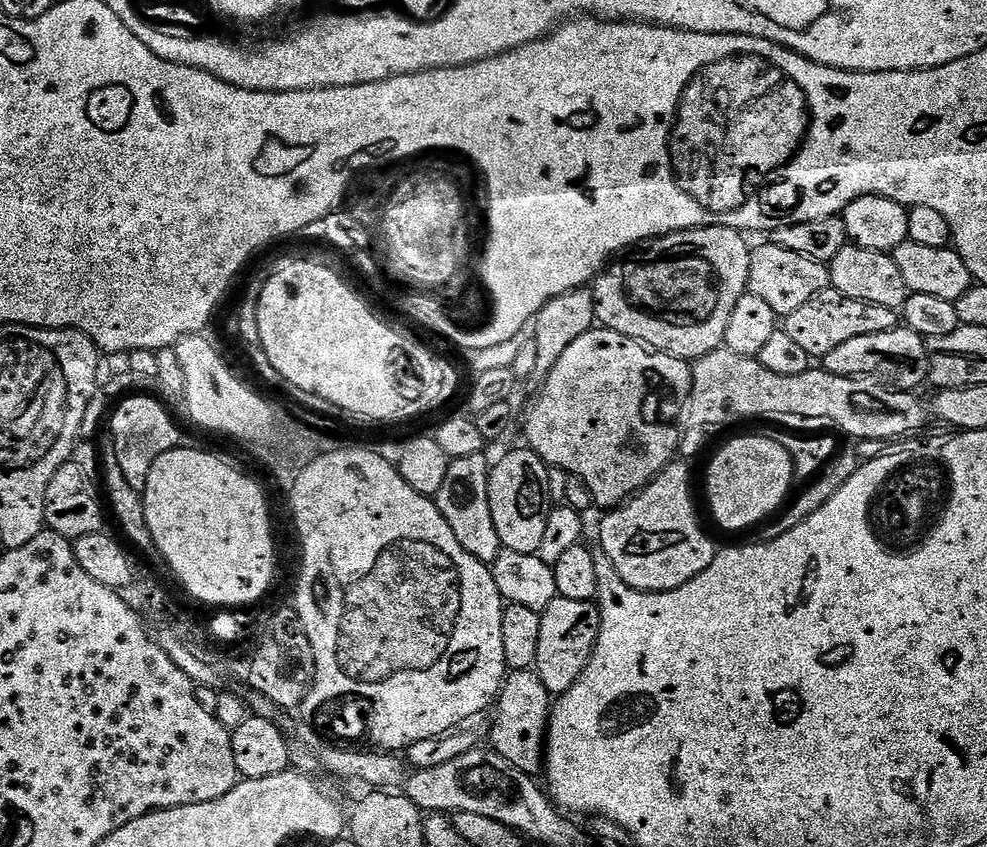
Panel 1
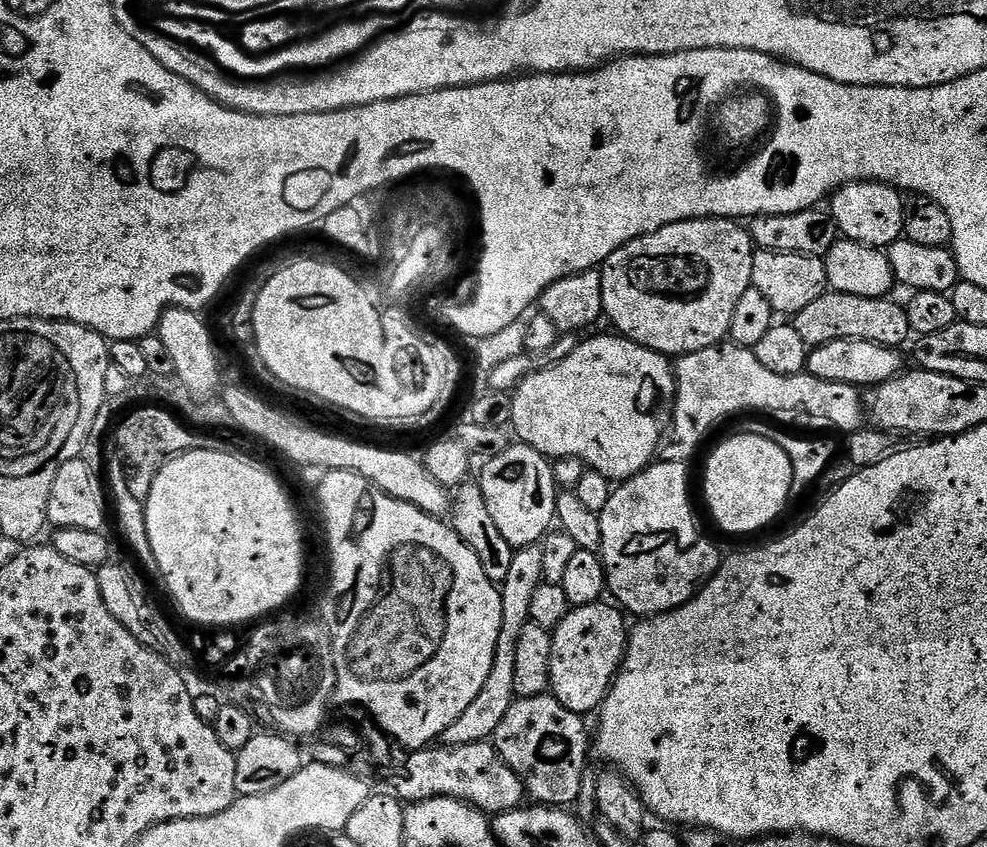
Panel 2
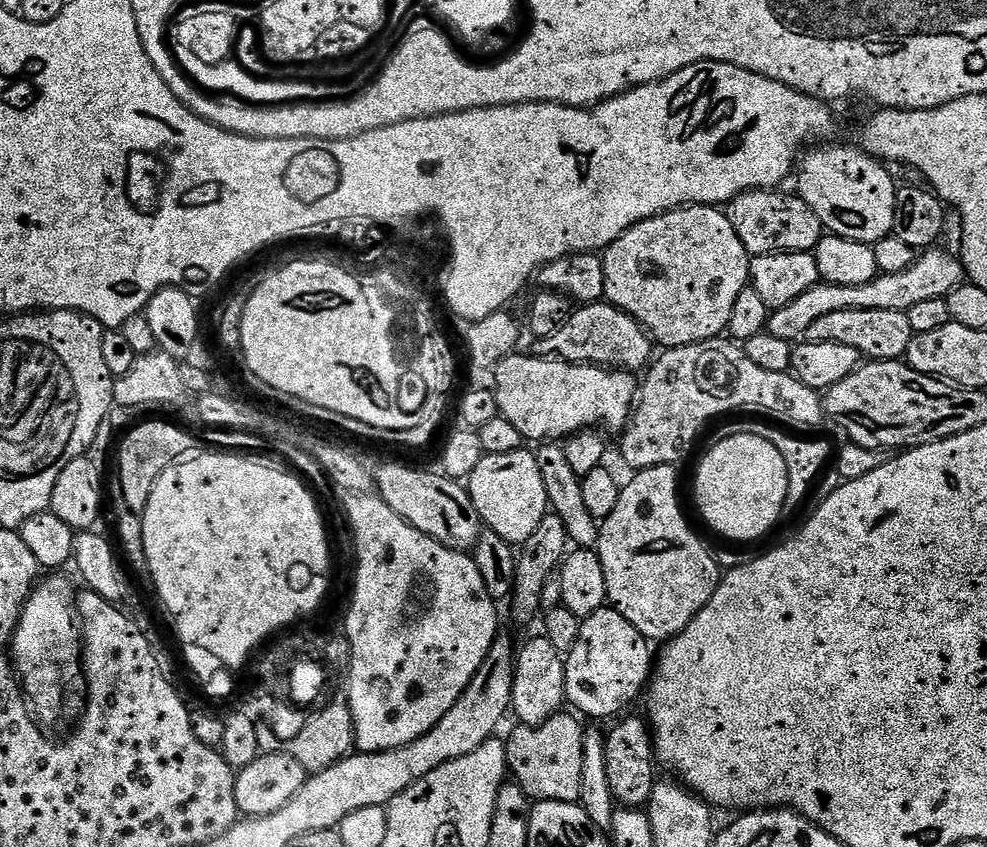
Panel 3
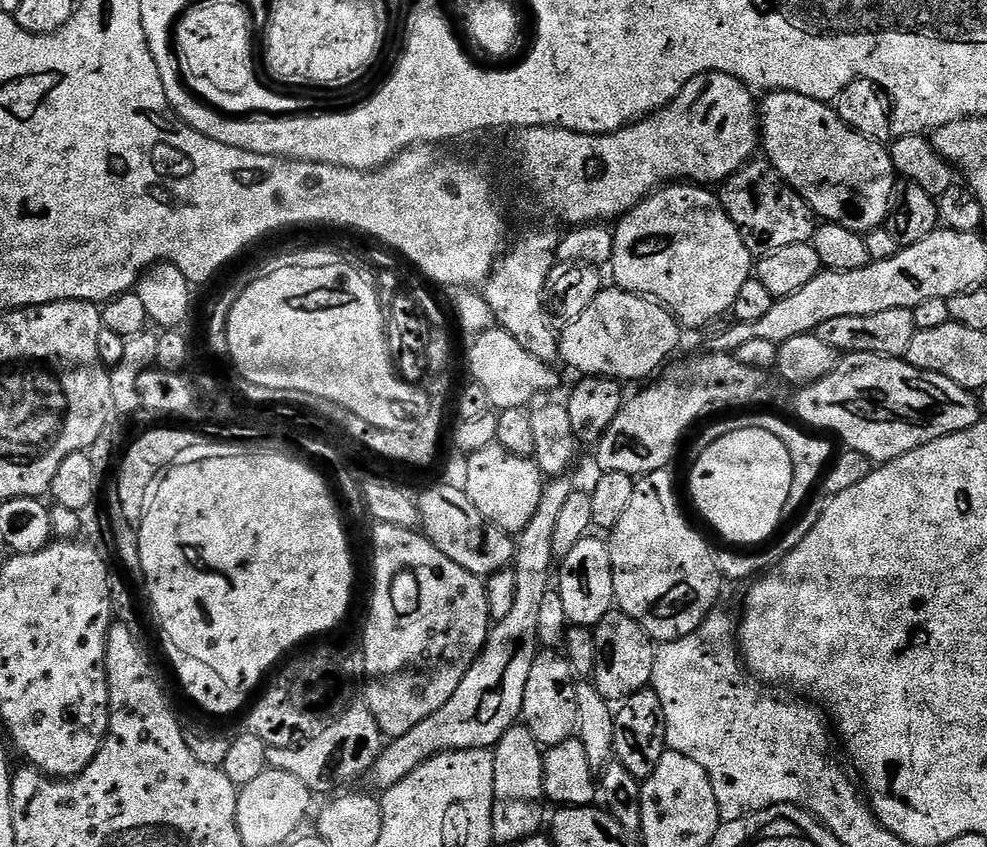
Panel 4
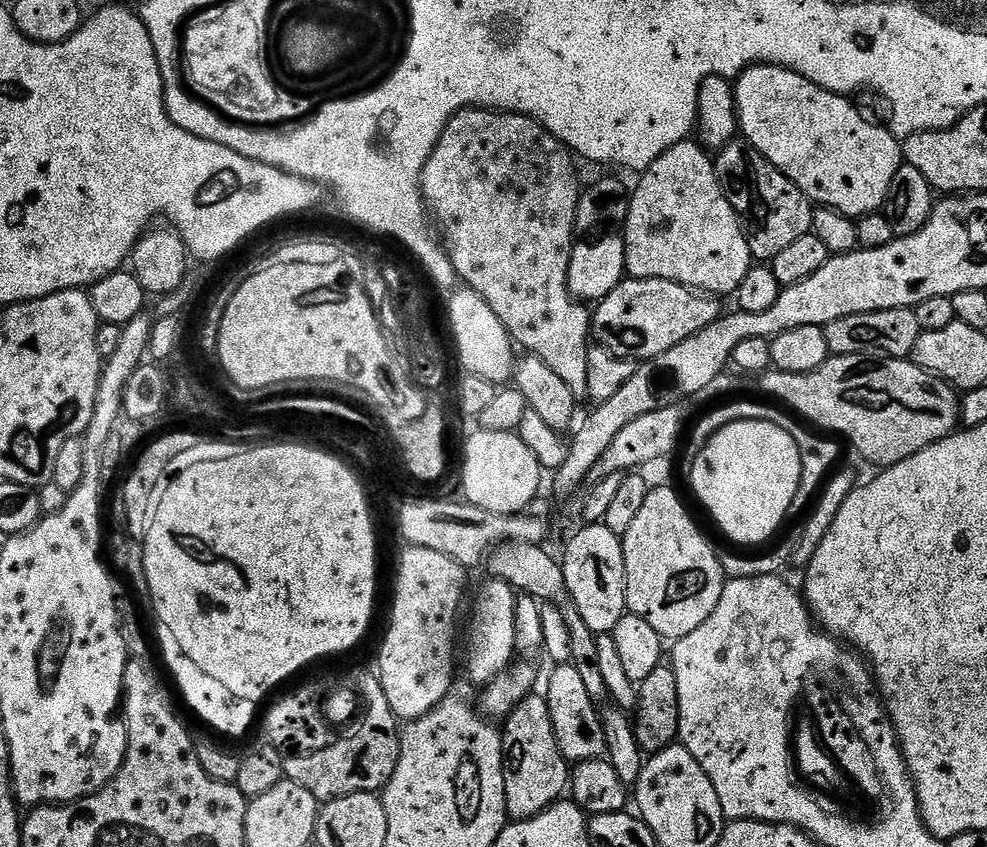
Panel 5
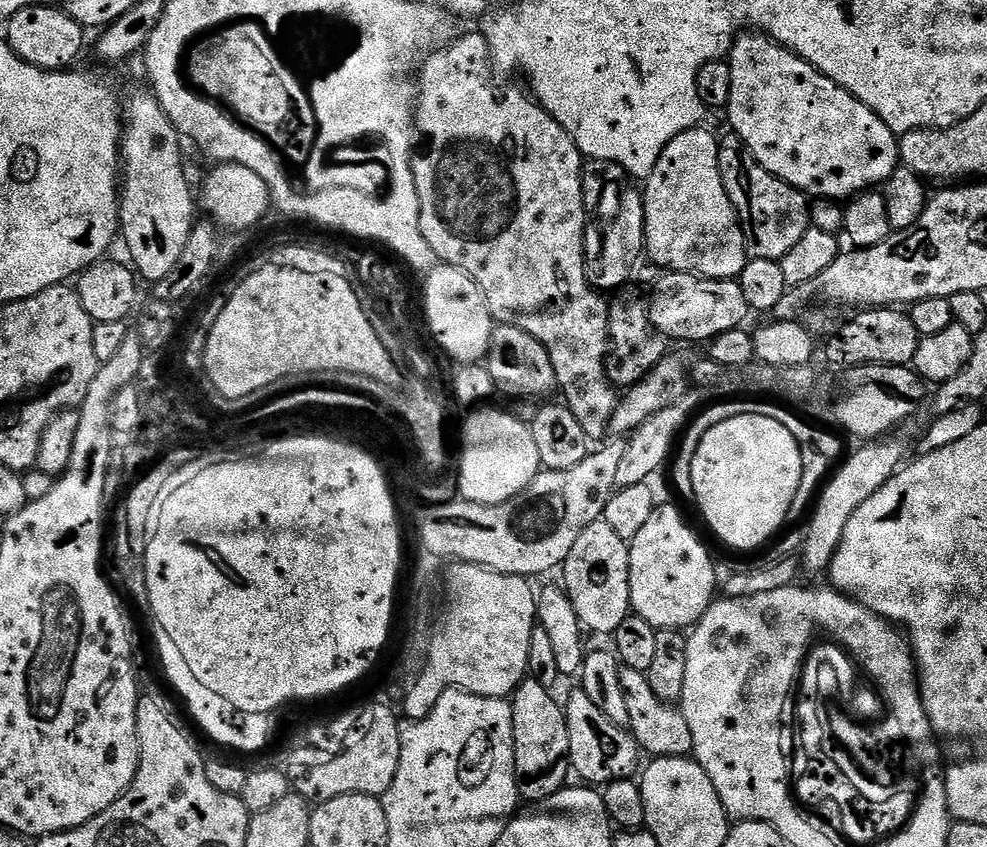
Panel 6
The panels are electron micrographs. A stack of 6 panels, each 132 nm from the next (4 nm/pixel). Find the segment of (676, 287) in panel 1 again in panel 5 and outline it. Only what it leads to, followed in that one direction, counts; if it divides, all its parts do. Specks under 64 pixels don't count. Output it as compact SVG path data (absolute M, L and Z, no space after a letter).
M691 139L683 140L681 144L675 144L670 150L666 150L666 154L662 154L649 168L645 168L639 180L640 185L637 186L636 193L631 193L628 202L628 214L622 221L627 275L633 280L662 278L680 284L683 288L693 289L700 294L711 294L716 298L724 298L727 292L728 295L735 293L736 287L742 282L742 278L746 278L746 274L753 268L754 261L740 219L736 217L736 211L732 209L730 202L724 197L724 191L716 177L716 165L713 157L699 143L693 142Z

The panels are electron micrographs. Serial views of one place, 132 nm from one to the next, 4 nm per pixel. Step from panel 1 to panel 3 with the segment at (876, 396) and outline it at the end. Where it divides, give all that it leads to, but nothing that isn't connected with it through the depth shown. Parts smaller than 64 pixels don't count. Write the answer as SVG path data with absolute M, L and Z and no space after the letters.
M717 338L661 351L651 361L646 375L648 377L642 380L642 387L638 392L638 403L628 423L622 429L624 437L620 440L620 456L632 467L632 470L653 468L663 464L683 465L682 462L691 454L700 431L715 416L724 416L727 412L738 411L739 408L753 408L756 412L769 412L774 419L789 424L789 426L784 426L792 430L812 428L815 424L826 420L824 401L817 389L806 386L806 382L792 375L791 371L762 370L762 366L750 362L750 358L739 343L728 338Z

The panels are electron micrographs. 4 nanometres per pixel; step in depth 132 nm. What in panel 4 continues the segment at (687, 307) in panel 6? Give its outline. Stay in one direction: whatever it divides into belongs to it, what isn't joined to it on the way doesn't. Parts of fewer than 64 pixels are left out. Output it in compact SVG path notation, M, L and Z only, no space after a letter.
M604 286L580 317L559 329L560 360L581 377L647 381L665 367L668 355L680 344L680 332L680 321L660 301L624 288Z

